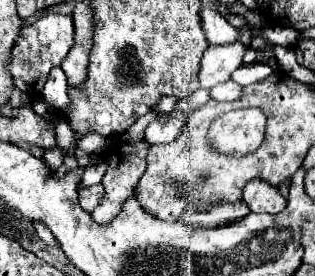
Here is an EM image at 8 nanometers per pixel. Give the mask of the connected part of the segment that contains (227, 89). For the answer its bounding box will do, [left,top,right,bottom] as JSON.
[210,80,242,100]

